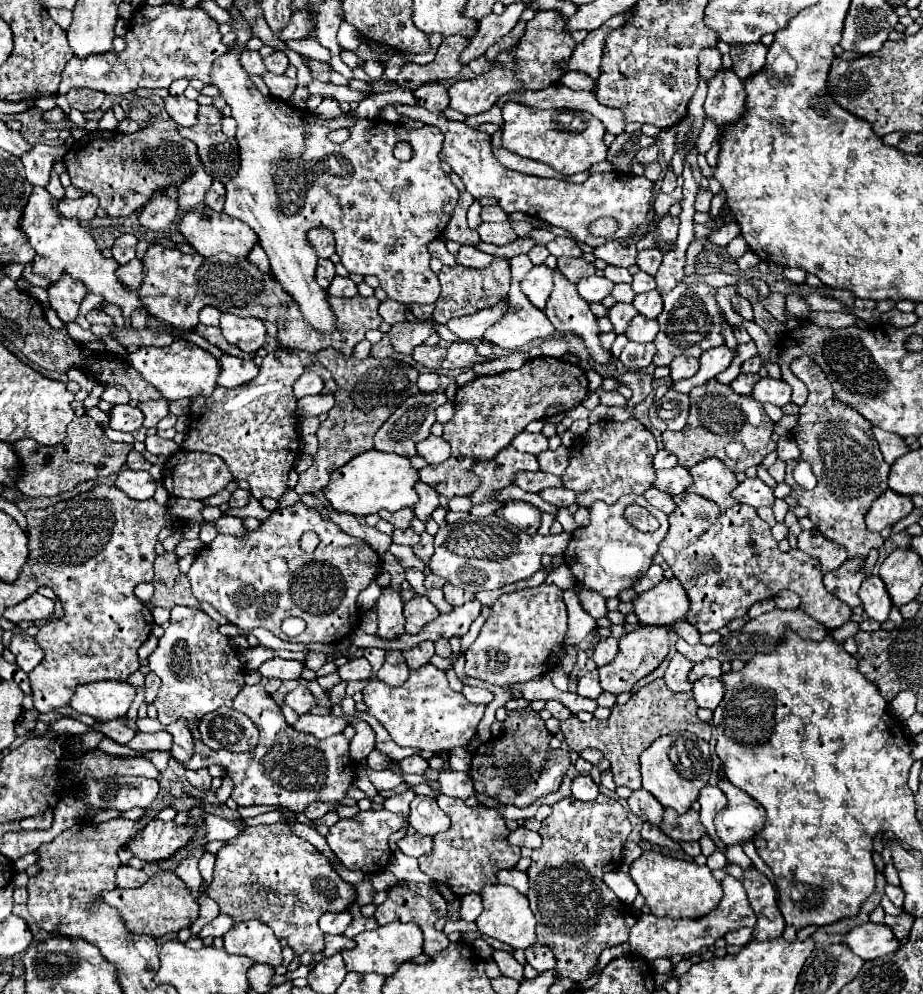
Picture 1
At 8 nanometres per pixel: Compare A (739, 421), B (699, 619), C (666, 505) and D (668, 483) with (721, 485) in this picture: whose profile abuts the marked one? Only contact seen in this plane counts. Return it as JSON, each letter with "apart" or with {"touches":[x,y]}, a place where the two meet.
{"A":{"touches":[717,459]},"B":{"touches":[711,500]},"C":"apart","D":{"touches":[691,477]}}

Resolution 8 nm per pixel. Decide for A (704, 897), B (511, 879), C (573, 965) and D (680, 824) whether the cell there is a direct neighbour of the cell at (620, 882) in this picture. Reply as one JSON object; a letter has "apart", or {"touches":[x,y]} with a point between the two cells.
{"A":{"touches":[634,882]},"B":"apart","C":{"touches":[611,890]},"D":"apart"}

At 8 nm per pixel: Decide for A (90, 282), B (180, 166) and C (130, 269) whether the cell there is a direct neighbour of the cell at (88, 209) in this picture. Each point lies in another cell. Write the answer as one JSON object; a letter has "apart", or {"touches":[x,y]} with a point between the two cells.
{"A":{"touches":[64,215]},"B":{"touches":[95,195]},"C":"apart"}

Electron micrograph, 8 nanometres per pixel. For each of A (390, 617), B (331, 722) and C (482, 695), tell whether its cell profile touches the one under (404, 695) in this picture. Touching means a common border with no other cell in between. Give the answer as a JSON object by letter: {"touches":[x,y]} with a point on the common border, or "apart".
{"A":"apart","B":"apart","C":{"touches":[470,701]}}

